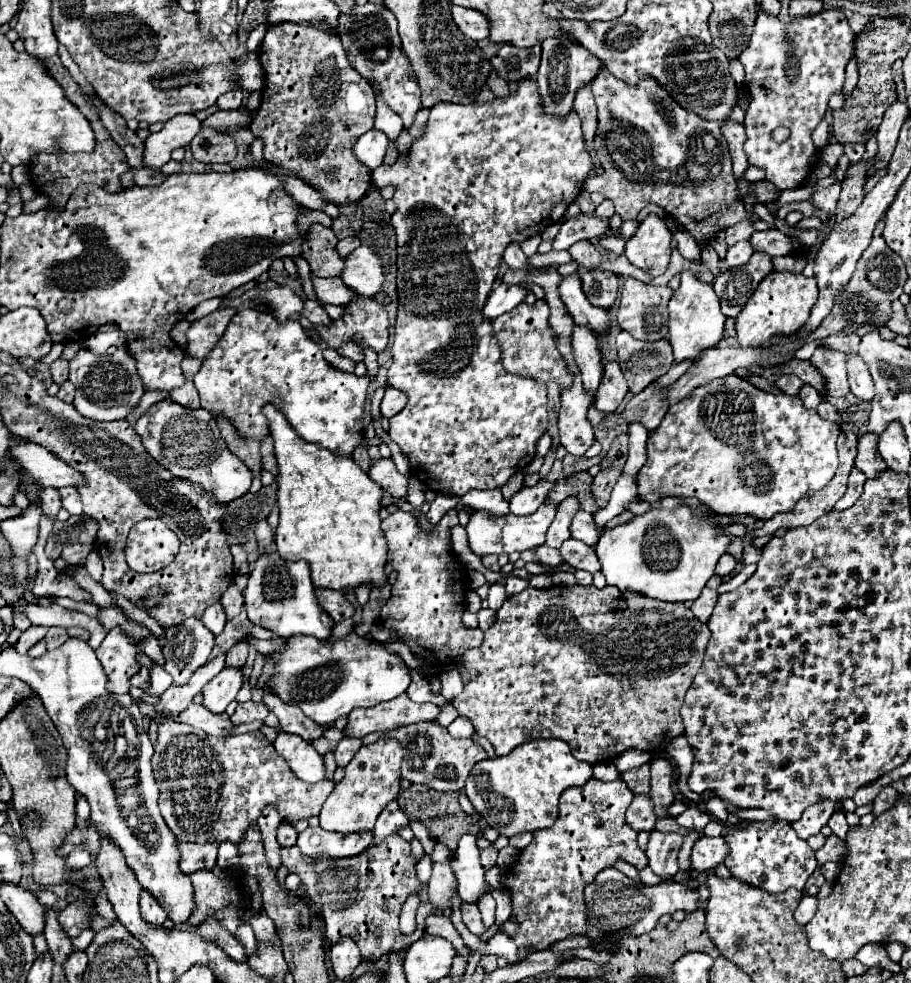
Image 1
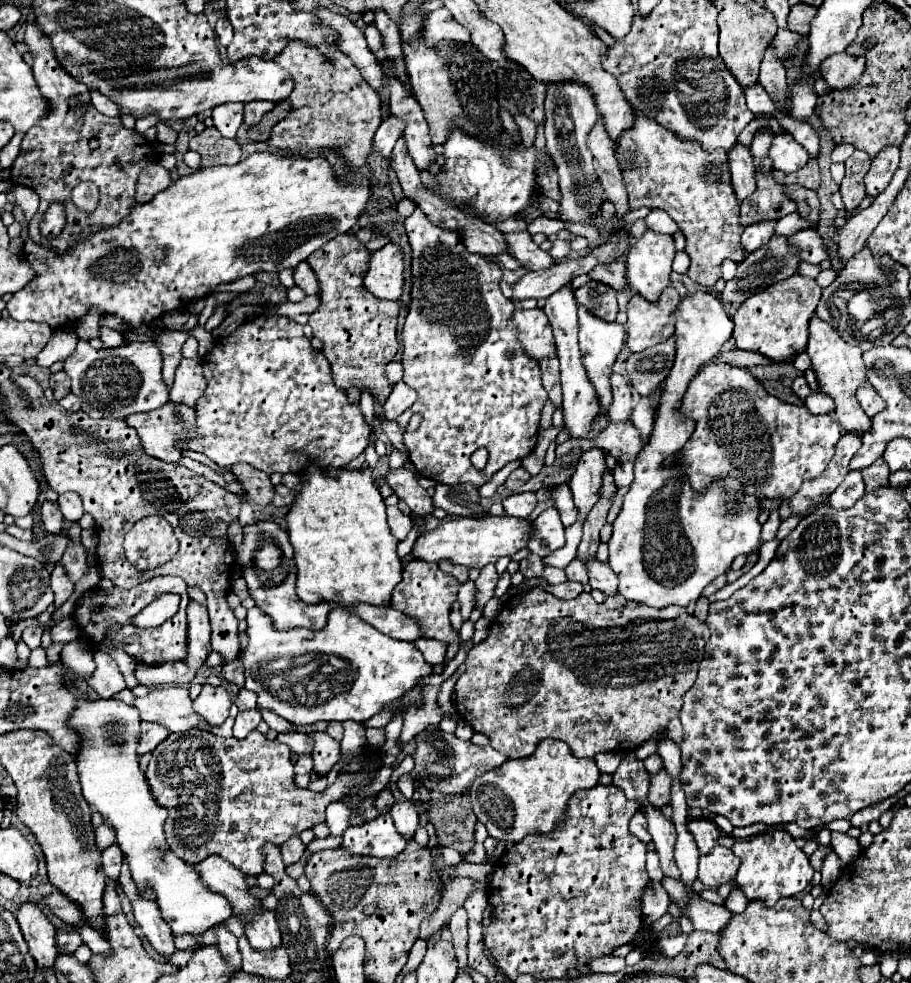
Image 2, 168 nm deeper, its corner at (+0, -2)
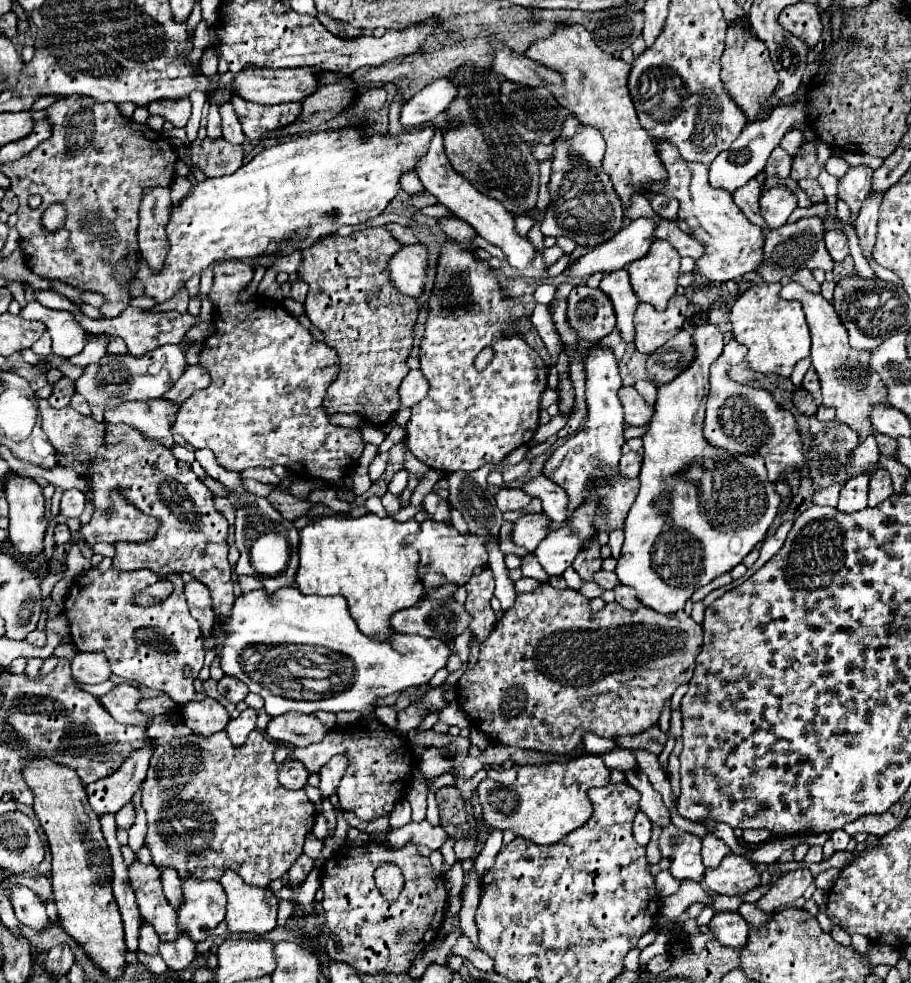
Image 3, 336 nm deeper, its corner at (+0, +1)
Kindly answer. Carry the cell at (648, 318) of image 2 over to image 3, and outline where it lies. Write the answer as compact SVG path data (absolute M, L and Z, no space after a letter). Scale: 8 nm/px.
M674 295L664 311L656 311L652 305L640 303L634 313L636 337L634 345L640 353L652 353L674 337L686 323L688 299L684 295Z

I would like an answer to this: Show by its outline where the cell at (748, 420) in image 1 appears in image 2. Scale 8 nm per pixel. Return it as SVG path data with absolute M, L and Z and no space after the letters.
M722 360L708 364L700 370L700 374L690 382L686 392L682 412L696 420L696 430L686 442L684 450L678 456L680 470L684 470L692 482L694 490L702 490L714 478L738 478L742 480L742 488L748 494L762 498L792 498L802 482L820 476L828 462L834 456L834 446L840 440L840 424L832 420L828 414L812 414L806 406L794 406L778 400L768 394L762 384L758 390L758 380L746 370Z

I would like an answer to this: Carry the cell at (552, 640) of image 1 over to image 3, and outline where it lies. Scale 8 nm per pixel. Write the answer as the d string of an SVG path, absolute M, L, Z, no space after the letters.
M542 585L538 591L520 593L516 603L480 643L478 661L474 669L468 669L460 677L456 699L468 715L470 725L490 741L568 755L584 743L586 733L616 739L654 727L672 693L692 679L700 649L702 627L684 611L660 615L646 605L628 611L618 603L608 603L604 609L594 611L590 599L572 589L562 591Z

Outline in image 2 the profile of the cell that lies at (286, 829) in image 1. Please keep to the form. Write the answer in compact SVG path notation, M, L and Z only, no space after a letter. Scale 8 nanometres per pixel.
M290 838L290 840L288 840L288 842L286 842L282 848L280 848L284 864L286 864L286 866L296 864L296 862L302 858L304 850L306 850L306 846L300 842L300 838Z

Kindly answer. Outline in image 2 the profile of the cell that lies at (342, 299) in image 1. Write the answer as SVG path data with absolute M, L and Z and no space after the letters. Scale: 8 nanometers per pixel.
M302 262L298 264L298 268L294 268L294 280L296 286L302 288L306 294L318 294L318 280L308 262Z

